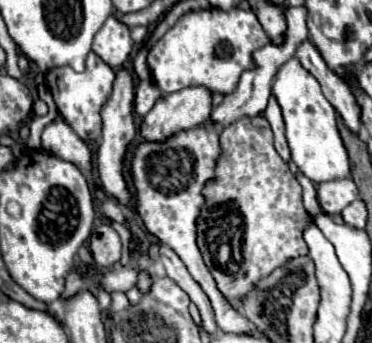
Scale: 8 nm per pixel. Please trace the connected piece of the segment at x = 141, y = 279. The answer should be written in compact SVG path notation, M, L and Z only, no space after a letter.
M140 270L140 272L138 272L138 282L136 282L136 286L138 286L140 294L148 294L152 282L154 282L154 280L152 280L152 276L150 276L148 270Z

